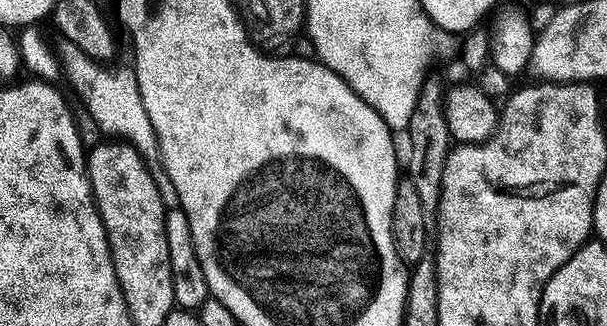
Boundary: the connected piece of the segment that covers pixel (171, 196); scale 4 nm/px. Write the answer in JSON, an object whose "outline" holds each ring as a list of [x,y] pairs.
{"outline":[[[66,43],[60,51],[60,61],[63,63],[63,74],[69,78],[74,90],[81,94],[88,114],[99,126],[100,130],[110,137],[124,138],[132,145],[144,159],[148,170],[157,184],[158,195],[161,196],[164,209],[178,209],[180,197],[173,180],[163,170],[159,156],[159,142],[156,140],[156,130],[148,113],[145,112],[144,102],[141,100],[139,82],[132,67],[119,68],[116,71],[107,70],[104,65],[85,56],[76,45]]]}

